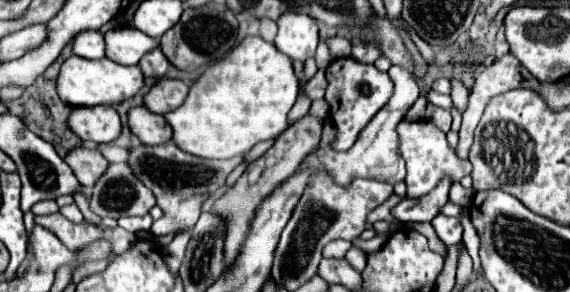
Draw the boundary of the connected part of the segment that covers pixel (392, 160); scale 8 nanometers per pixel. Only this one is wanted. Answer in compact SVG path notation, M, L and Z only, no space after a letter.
M392 66L388 70L388 76L392 78L394 82L394 94L392 98L388 100L388 104L370 120L370 124L360 132L356 144L346 150L346 152L336 152L332 148L328 148L330 140L334 140L336 134L336 128L332 124L331 120L326 120L322 130L322 148L318 150L318 162L324 164L326 168L330 168L330 174L332 178L340 184L340 186L346 186L350 184L354 178L374 178L374 180L380 180L380 182L388 182L388 184L396 184L398 180L404 180L406 176L406 166L404 166L404 160L400 156L400 150L398 150L398 132L396 132L396 126L404 120L406 112L410 110L410 106L414 104L420 95L417 82L412 77L412 74L402 68L402 66Z

